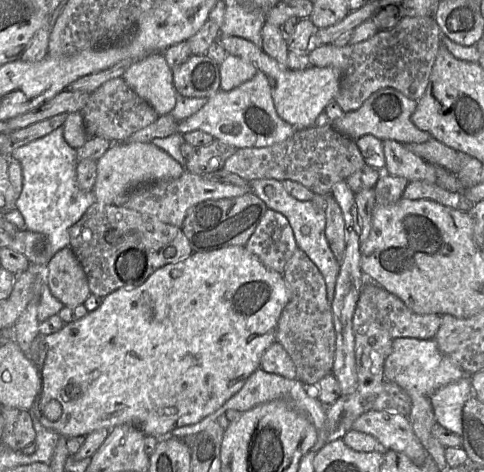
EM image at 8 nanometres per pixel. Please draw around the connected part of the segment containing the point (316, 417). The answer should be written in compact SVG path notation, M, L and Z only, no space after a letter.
M259 367L247 378L242 388L216 411L197 423L174 429L171 432L171 436L178 437L180 439L194 436L204 430L210 423L215 422L219 416L222 416L229 409L244 412L259 404L276 399L285 399L289 401L298 411L305 414L318 430L321 430L324 427L326 408L329 406L325 406L320 402L315 391L311 387L305 386L299 379L287 379L278 374L268 373Z

